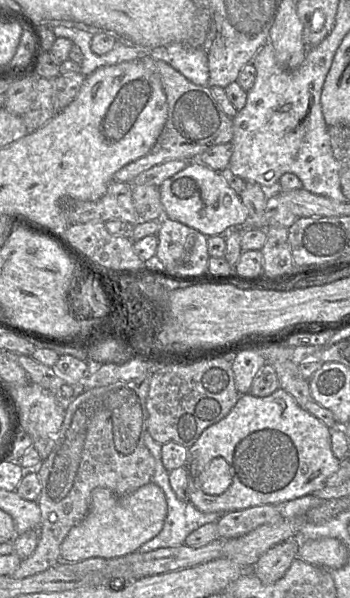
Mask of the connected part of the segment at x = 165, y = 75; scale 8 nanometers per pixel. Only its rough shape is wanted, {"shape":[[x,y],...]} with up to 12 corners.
{"shape":[[163,61],[168,116],[149,153],[115,173],[131,183],[167,161],[193,161],[230,144],[232,119],[209,87]]}

